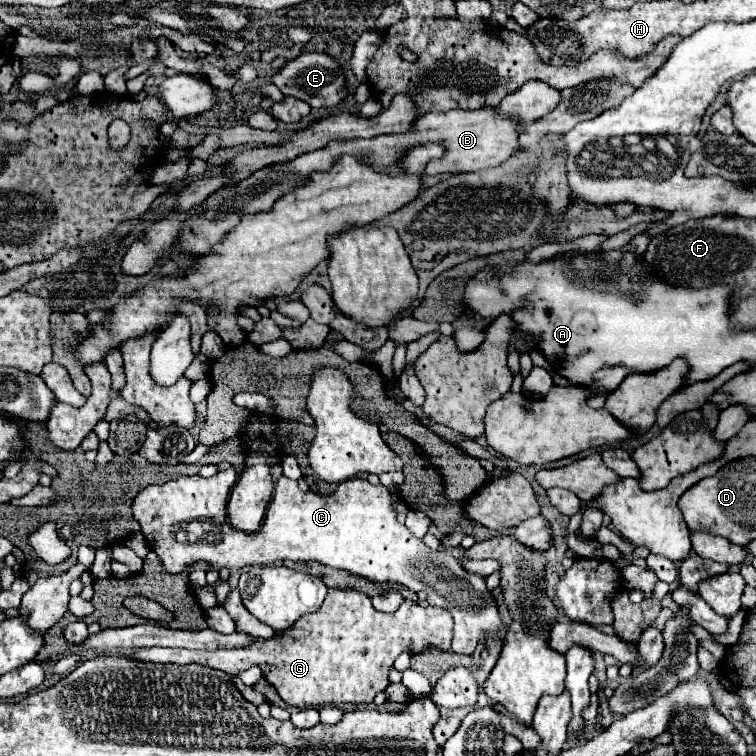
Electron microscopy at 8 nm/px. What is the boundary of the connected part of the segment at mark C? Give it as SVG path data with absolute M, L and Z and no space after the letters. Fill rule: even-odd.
M226 469L222 473L216 473L210 479L202 479L198 475L194 477L180 477L178 481L168 481L170 487L166 491L160 491L158 499L158 517L152 519L152 523L142 525L142 535L146 537L150 549L162 559L162 565L168 573L184 573L194 563L208 563L210 569L220 571L222 567L228 569L242 569L246 565L270 565L274 561L318 561L322 565L344 569L354 575L362 575L376 583L400 583L412 591L426 591L428 603L442 607L450 611L454 617L454 639L452 639L452 651L472 655L478 637L482 633L500 633L502 631L502 619L498 615L498 607L492 599L492 593L486 589L486 579L474 573L468 573L462 569L460 561L452 557L448 551L432 551L422 543L422 539L416 539L402 523L396 521L396 515L390 507L392 495L382 485L370 485L368 481L346 481L340 483L338 489L330 497L314 495L312 491L302 493L298 483L280 477L274 489L274 497L268 505L264 523L256 533L244 533L230 525L226 517L226 503L228 493L232 489L232 475L234 469Z

